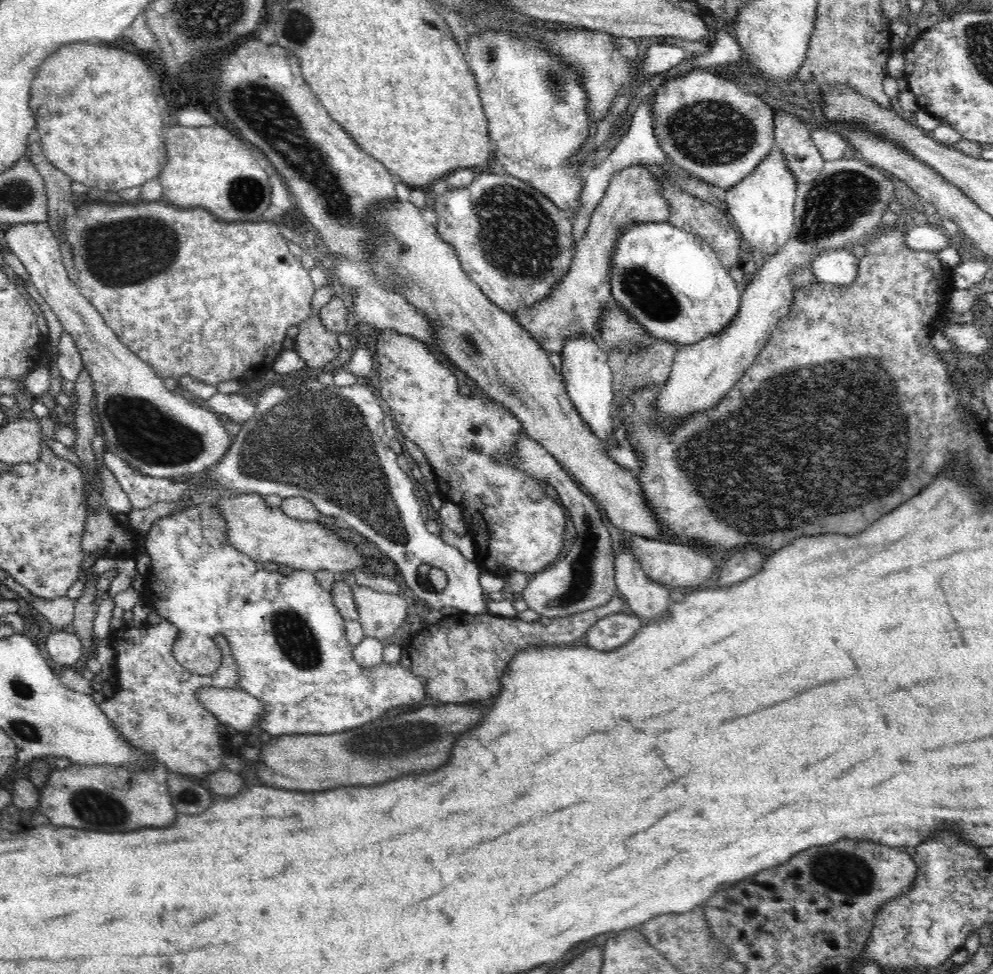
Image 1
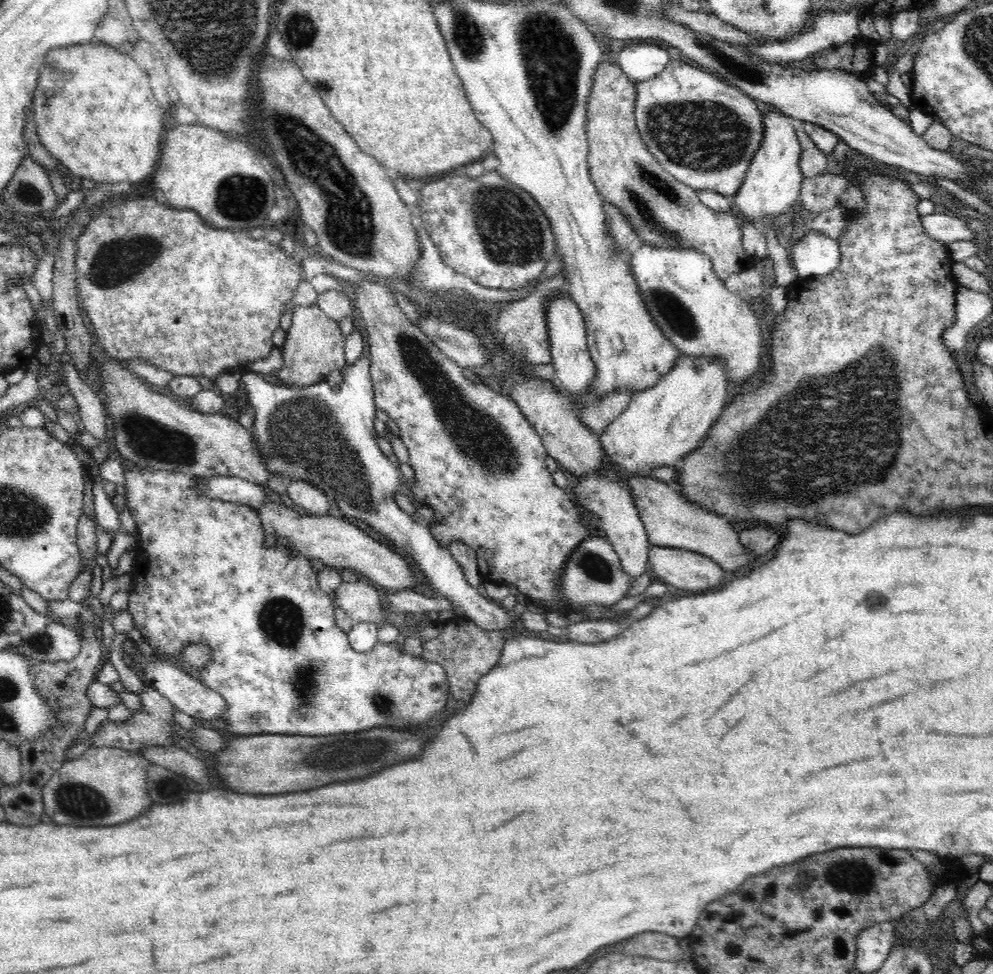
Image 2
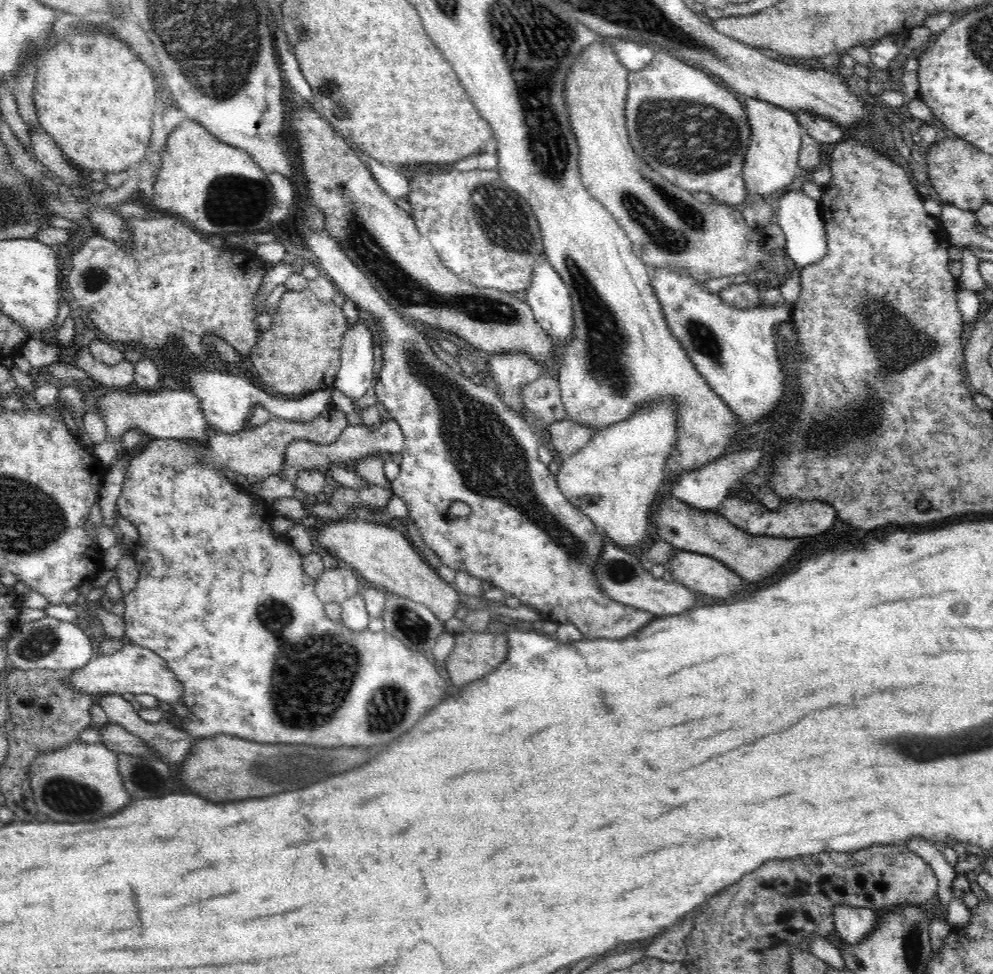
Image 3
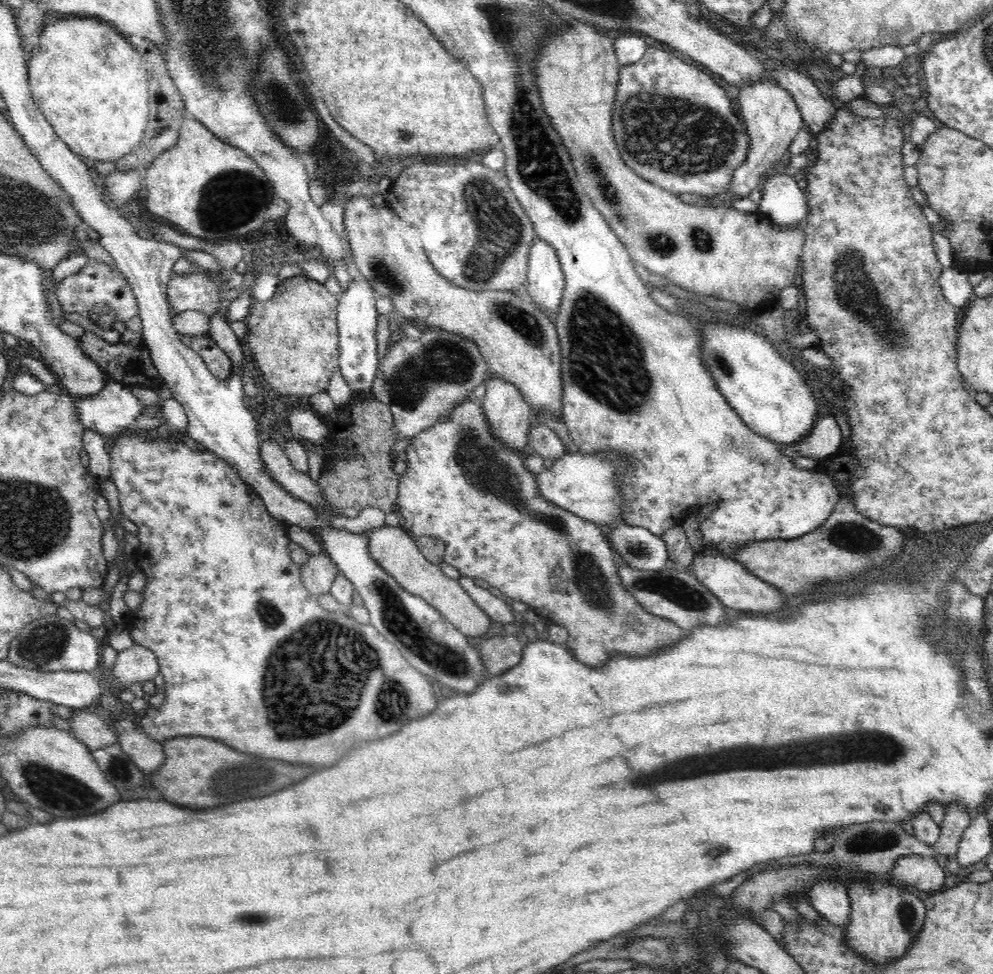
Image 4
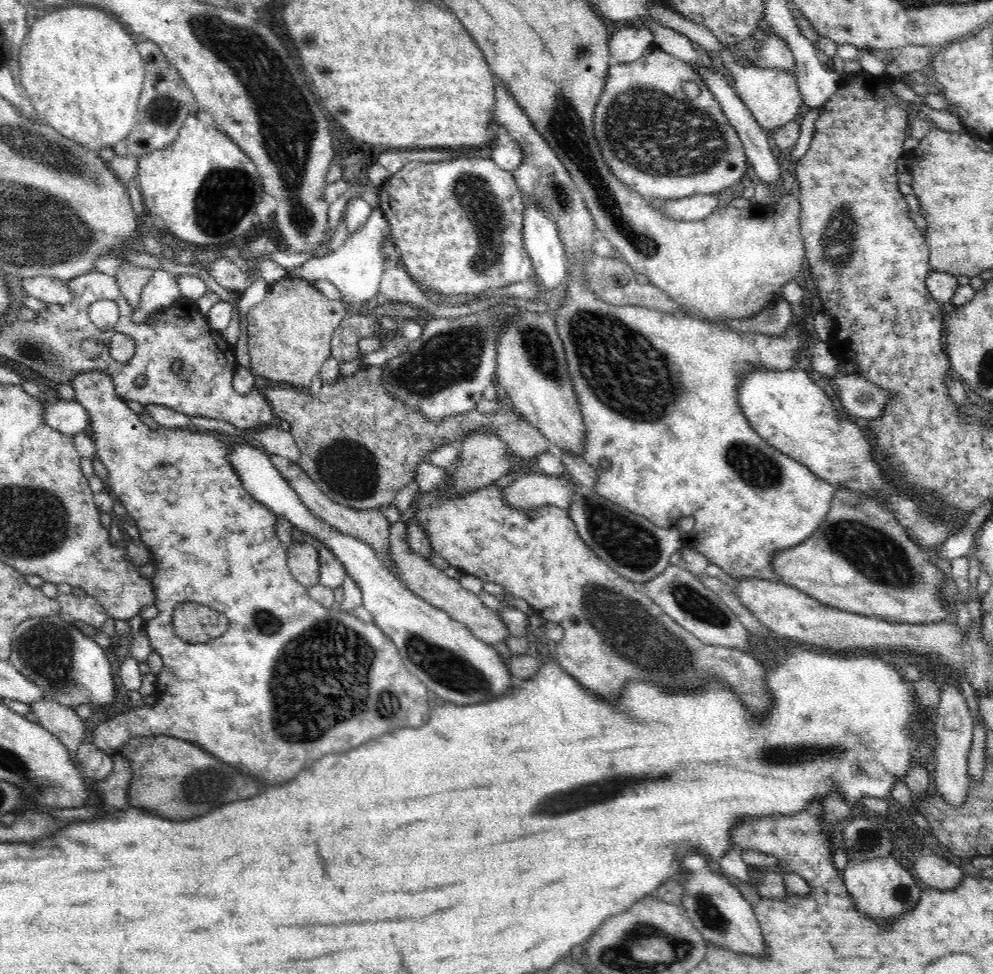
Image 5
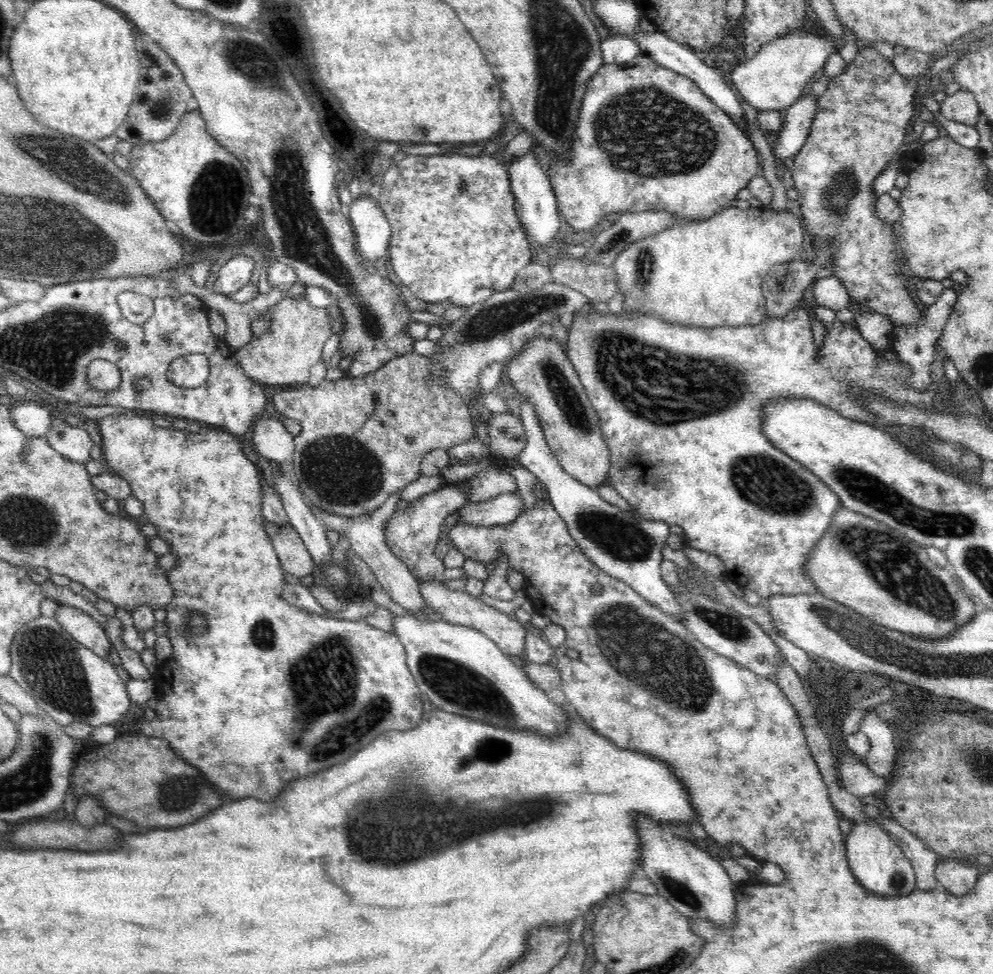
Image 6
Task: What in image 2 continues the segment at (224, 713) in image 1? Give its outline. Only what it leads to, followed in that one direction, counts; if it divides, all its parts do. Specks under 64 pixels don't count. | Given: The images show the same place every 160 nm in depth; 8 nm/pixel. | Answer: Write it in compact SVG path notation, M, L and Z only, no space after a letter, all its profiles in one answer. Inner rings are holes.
M143 654L130 655L130 657L132 657L133 661L130 668L138 672L144 686L148 685L162 693L176 707L176 710L186 712L186 714L195 718L204 718L204 720L218 720L218 718L224 716L224 712L228 708L226 699L220 696L220 693L204 685L202 681L198 681L188 673L180 671L170 663L162 662L161 660L147 660Z

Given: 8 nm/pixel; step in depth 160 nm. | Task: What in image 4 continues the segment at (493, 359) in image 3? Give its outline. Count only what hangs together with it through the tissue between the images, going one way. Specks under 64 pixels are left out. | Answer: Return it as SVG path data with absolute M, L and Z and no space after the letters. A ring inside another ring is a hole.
M496 375L494 378L489 378L482 406L487 415L492 435L496 439L500 439L511 450L517 450L517 452L521 452L526 456L533 454L529 450L528 433L530 433L531 426L534 424L535 414L531 410L529 403L523 398L523 393L520 392L518 387L510 382L505 382L504 379Z

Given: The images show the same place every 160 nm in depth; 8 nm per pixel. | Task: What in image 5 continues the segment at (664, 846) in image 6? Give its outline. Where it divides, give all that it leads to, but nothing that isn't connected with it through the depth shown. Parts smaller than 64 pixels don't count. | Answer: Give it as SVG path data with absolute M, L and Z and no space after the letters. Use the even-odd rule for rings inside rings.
M690 854L682 862L684 872L690 875L689 878L680 876L681 883L686 888L682 906L692 919L693 926L710 945L758 958L766 956L766 944L754 913L755 908L743 898L737 886L730 884L727 876L712 872L708 865L710 864L704 862L704 858L698 854Z

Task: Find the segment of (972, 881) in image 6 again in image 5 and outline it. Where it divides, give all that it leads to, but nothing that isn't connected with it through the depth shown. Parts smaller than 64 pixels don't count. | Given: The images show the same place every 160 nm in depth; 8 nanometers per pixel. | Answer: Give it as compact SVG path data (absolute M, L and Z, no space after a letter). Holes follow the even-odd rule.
M922 855L914 860L913 869L928 887L937 890L954 890L966 874L965 863L954 861L948 862L948 858L940 858L934 855Z

